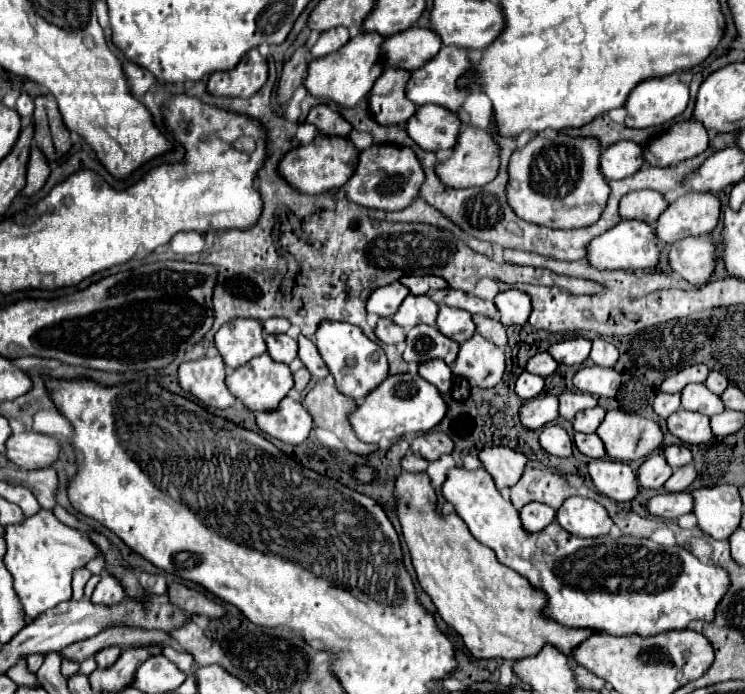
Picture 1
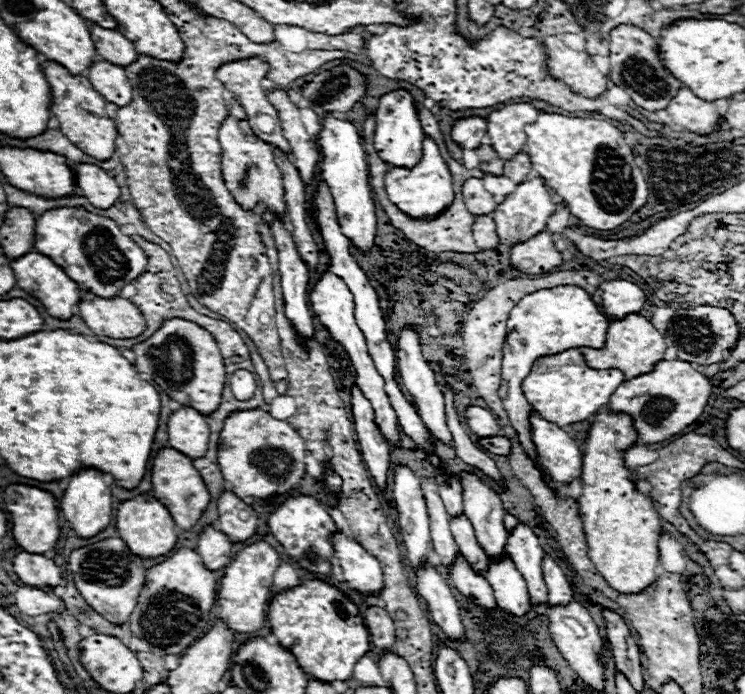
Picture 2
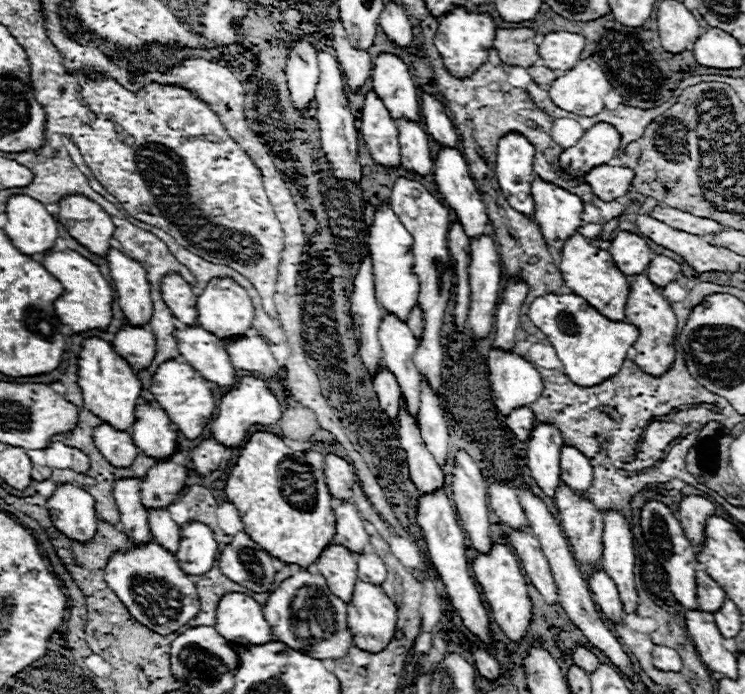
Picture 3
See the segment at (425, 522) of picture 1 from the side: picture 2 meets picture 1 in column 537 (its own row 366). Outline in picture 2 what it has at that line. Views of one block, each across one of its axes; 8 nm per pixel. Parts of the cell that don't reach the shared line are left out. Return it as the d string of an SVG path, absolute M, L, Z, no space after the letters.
M630 314L624 320L612 320L608 334L606 334L606 346L602 350L596 348L582 348L580 350L586 364L596 370L606 370L606 368L618 368L622 374L628 378L646 374L652 370L656 362L664 358L666 352L666 338L650 324L648 318L640 314Z

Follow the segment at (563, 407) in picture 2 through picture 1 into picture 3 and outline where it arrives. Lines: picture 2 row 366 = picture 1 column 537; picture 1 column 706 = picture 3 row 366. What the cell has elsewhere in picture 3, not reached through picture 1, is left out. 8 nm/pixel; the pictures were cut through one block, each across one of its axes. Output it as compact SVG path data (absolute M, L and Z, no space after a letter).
M576 294L540 296L530 304L528 318L546 334L564 364L564 374L578 386L594 386L616 374L622 368L628 348L638 338L634 324L608 320Z

